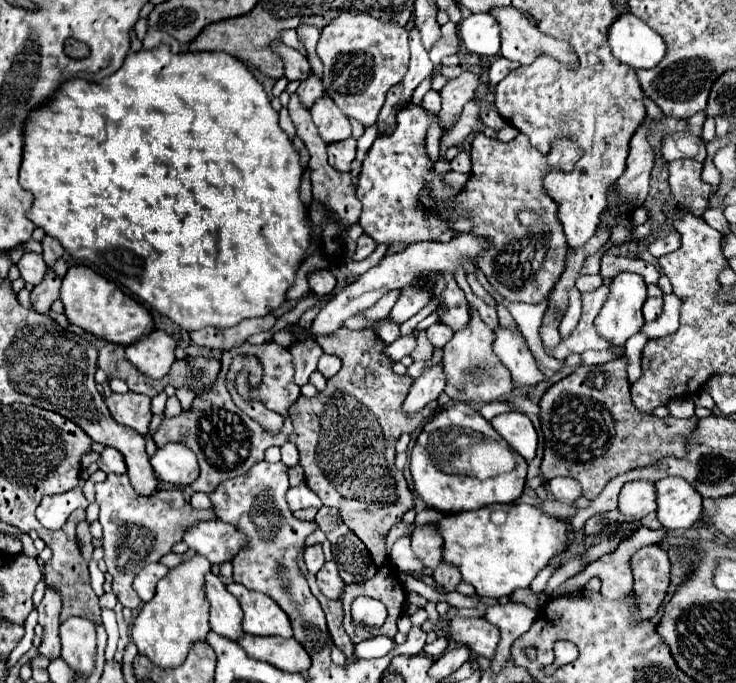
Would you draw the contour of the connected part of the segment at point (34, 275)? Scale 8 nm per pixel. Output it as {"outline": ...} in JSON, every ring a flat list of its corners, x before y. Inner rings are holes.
{"outline":[[23,254,17,266,21,270,21,278,31,286,37,286,47,274,47,264,43,262,41,254]]}

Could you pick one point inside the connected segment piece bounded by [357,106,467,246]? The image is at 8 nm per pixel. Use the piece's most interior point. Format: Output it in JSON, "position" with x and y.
{"position":[397,167]}

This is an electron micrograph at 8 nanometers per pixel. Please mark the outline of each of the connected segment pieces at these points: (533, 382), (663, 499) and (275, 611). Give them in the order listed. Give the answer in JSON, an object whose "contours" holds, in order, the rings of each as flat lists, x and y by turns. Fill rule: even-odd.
{"contours":[[[503,326,495,330,495,344,493,350,499,356,499,360,511,370,513,384,517,388,529,388,537,386,545,380,545,376,539,372,535,358,531,356,527,342,521,332,511,332]],[[663,478,657,482,657,516,669,530,691,528,703,510,703,496,683,478]],[[229,582,227,590,239,600,245,618,243,618,243,630,253,636,283,636,291,638,291,622,287,614,273,602,267,594,247,590,245,586,237,582]]]}

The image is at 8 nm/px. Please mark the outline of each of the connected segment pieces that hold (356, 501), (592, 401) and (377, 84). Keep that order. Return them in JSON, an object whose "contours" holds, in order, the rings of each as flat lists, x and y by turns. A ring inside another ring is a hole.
{"contours":[[[339,328,327,336,315,338,315,342,327,352,343,360,343,368,331,380,327,388,313,398,299,396,287,410,293,420,293,432,289,442,299,450,299,464,305,470,305,484,321,498,325,506,341,512,347,528,359,536,377,566,375,576,369,582,347,584,343,592,343,626,351,642,363,642,373,636,393,638,397,634,397,618,405,610,405,588,397,578,393,566,387,560,385,538,389,530,401,522,403,514,415,508,413,494,407,488,403,472,395,466,395,442,403,432,413,432,423,420,431,416,431,408,417,414,405,414,403,402,409,394,413,379,391,370,391,360,383,354,385,344,373,330,347,330],[357,596,371,596,385,604,387,620,381,628,357,626,351,618,351,602]],[[625,356,599,366,579,366,577,372,555,382,541,400,539,418,545,436,541,474,545,480,555,476,575,478,581,482,587,500,597,498,617,474,649,466,667,454,683,456,683,438,695,430,697,422,697,416,685,420,657,418,637,410,629,394]],[[341,12,329,26,321,30,317,56,325,66,325,94,331,96,347,118,355,118,363,126,373,126,385,104,389,88,403,80,403,74,407,72,407,30,397,22,385,24,367,14]]]}

